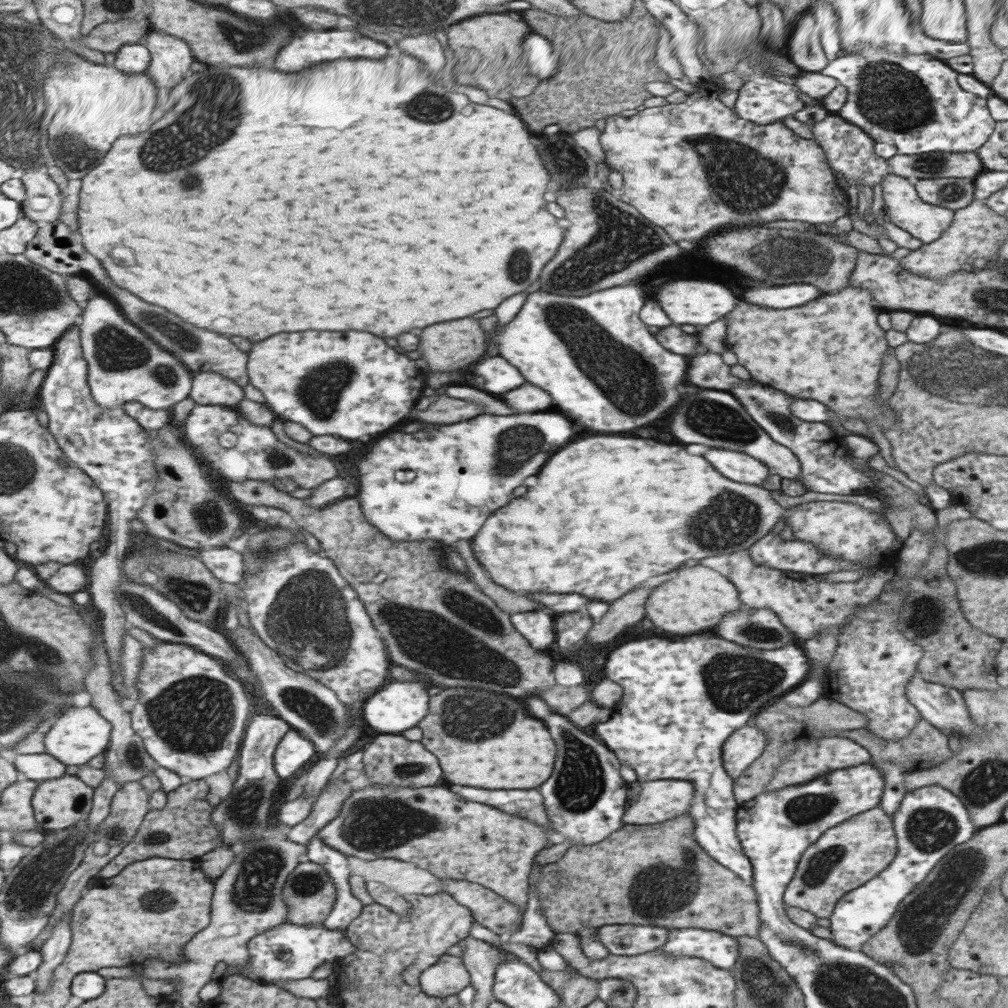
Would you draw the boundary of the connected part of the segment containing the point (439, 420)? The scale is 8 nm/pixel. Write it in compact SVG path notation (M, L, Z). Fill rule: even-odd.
M440 396L430 408L428 412L416 412L414 410L414 420L422 420L422 422L434 422L434 424L454 424L454 422L462 422L468 418L474 418L478 414L484 414L484 406L482 404L472 404L466 400L456 400L456 398L446 398Z

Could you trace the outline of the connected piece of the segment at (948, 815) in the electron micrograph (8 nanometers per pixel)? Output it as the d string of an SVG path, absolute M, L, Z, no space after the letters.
M930 785L906 791L905 798L901 802L901 810L894 814L892 819L893 827L897 833L899 848L897 856L889 864L889 867L874 876L873 880L862 884L861 887L853 889L846 895L842 895L837 906L834 907L833 914L828 917L832 940L844 948L860 950L870 938L881 932L894 918L903 900L930 875L941 859L957 845L972 839L978 831L964 802L942 785Z

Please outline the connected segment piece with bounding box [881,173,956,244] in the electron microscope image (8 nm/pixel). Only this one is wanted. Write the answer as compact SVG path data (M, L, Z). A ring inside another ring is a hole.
M890 173L883 180L881 186L883 188L885 214L890 216L891 223L909 232L923 244L930 244L940 238L948 230L950 223L953 222L956 212L940 205L924 202L919 197L913 180Z

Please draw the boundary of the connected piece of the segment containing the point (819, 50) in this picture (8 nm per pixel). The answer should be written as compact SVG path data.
M812 11L804 12L794 23L787 46L787 56L801 70L821 72L828 66L819 29Z

